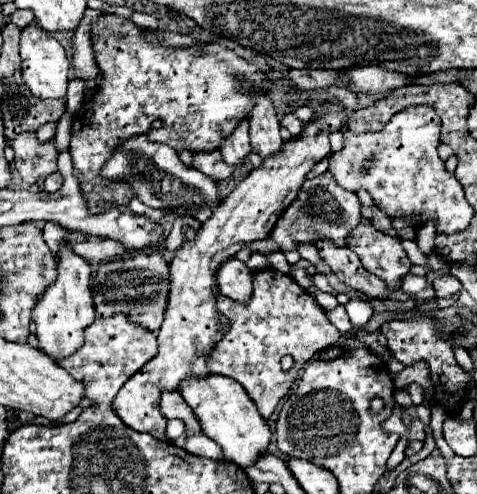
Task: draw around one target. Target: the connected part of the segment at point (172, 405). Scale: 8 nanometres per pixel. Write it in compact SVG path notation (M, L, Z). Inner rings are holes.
M164 390L162 392L162 400L160 400L160 412L164 418L172 420L172 418L178 418L186 424L188 428L188 436L192 434L200 434L200 424L196 422L194 414L192 414L192 408L184 402L184 398L180 398L178 392L170 392L170 390Z

